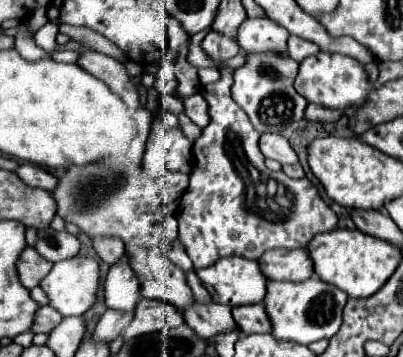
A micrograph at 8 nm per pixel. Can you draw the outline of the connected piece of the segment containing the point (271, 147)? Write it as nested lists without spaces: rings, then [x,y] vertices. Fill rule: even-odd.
[[[268,133],[268,135],[260,137],[260,151],[264,153],[264,157],[276,159],[282,165],[298,163],[298,157],[296,157],[294,149],[290,147],[290,143],[282,135],[276,135],[276,133]]]

